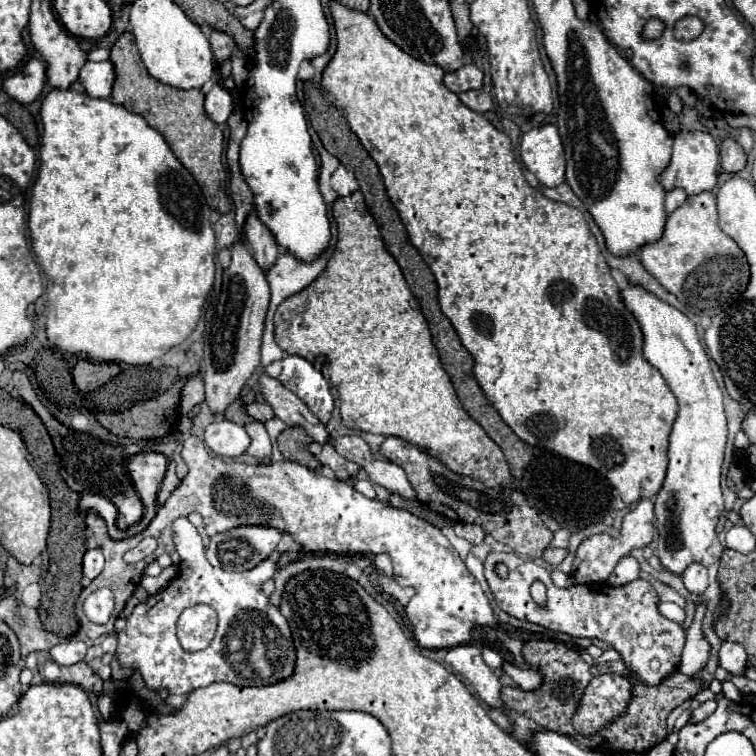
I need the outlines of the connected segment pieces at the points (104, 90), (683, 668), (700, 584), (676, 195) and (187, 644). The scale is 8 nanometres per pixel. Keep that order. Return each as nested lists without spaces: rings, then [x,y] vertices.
[[[87,61],[79,73],[79,81],[85,87],[87,95],[109,99],[115,83],[115,67],[111,61],[101,61],[101,63]]]
[[[697,607],[695,611],[695,619],[687,631],[687,641],[685,641],[685,649],[683,649],[683,659],[679,665],[679,671],[683,675],[697,675],[697,671],[707,663],[709,659],[709,643],[703,641],[701,635],[701,619],[705,615],[705,607]]]
[[[693,563],[683,573],[683,583],[691,595],[703,595],[707,589],[707,569],[701,563]]]
[[[679,189],[669,191],[665,195],[665,211],[667,211],[667,215],[671,215],[671,211],[675,211],[677,207],[681,207],[685,203],[685,199],[687,199],[687,195],[683,195],[683,191],[679,191]]]
[[[195,605],[181,613],[177,623],[177,637],[185,651],[195,653],[213,641],[217,631],[217,615],[207,605]]]

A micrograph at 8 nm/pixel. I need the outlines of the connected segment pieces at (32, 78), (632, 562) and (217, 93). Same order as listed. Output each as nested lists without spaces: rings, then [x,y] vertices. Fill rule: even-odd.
[[[29,59],[19,71],[15,71],[3,81],[3,89],[15,101],[27,105],[39,97],[43,83],[45,83],[45,63],[41,63],[39,59]]]
[[[627,555],[617,563],[617,567],[605,579],[605,583],[609,583],[611,587],[621,587],[621,585],[627,585],[627,583],[635,581],[637,577],[639,577],[639,563],[637,563],[637,559]]]
[[[215,83],[211,93],[205,97],[205,111],[215,123],[225,123],[229,119],[233,111],[233,101],[229,91],[221,83]]]

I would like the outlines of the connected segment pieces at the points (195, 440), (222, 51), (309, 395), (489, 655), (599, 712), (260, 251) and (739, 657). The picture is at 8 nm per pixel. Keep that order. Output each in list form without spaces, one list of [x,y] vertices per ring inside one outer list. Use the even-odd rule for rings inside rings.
[[[189,435],[183,441],[181,457],[189,465],[187,477],[181,485],[169,495],[169,499],[159,507],[155,519],[145,531],[131,539],[115,541],[107,533],[107,525],[101,515],[87,513],[85,523],[93,529],[95,541],[105,555],[103,573],[91,581],[89,587],[77,599],[75,613],[79,617],[81,629],[89,639],[113,633],[113,623],[119,617],[125,601],[137,589],[143,569],[157,559],[161,553],[173,551],[171,541],[171,523],[177,517],[187,517],[189,513],[199,513],[207,535],[217,535],[231,527],[243,523],[263,523],[269,527],[279,527],[281,531],[293,535],[307,551],[327,551],[327,553],[389,553],[393,559],[393,577],[401,587],[413,587],[415,597],[407,603],[405,613],[413,625],[415,641],[425,649],[445,649],[471,641],[471,631],[475,627],[497,627],[497,617],[491,609],[489,599],[483,589],[469,573],[467,565],[459,553],[451,547],[449,539],[431,523],[415,517],[405,509],[395,509],[383,505],[377,499],[369,499],[349,487],[343,481],[329,479],[319,475],[313,469],[307,469],[293,461],[281,463],[263,463],[263,465],[245,465],[239,461],[223,461],[207,453],[205,443],[197,435]],[[155,537],[159,547],[153,555],[139,563],[125,563],[123,553],[135,547],[141,539]],[[109,587],[115,595],[115,611],[105,625],[89,623],[83,617],[81,605],[91,591]]]
[[[211,31],[209,43],[211,43],[211,49],[213,49],[213,55],[215,55],[217,63],[221,63],[223,59],[229,59],[231,51],[235,47],[233,37],[229,37],[227,33],[221,33],[221,31]]]
[[[287,355],[265,367],[265,373],[281,381],[319,417],[321,423],[331,419],[333,395],[330,382],[309,361],[297,355]]]
[[[483,649],[483,661],[491,667],[491,669],[501,669],[503,667],[503,659],[501,659],[501,655],[497,653],[497,651],[493,651],[493,649]]]
[[[599,675],[591,679],[573,715],[573,727],[591,735],[607,723],[615,721],[631,699],[631,683],[619,675]]]
[[[255,209],[247,217],[247,221],[243,225],[243,233],[245,233],[249,247],[253,249],[253,257],[259,263],[259,267],[263,271],[267,267],[271,267],[271,263],[275,263],[275,259],[279,255],[279,245],[277,245],[277,239],[273,237],[273,233],[259,219]]]
[[[723,641],[721,649],[719,649],[719,665],[725,671],[729,671],[731,675],[743,675],[745,667],[747,667],[747,653],[745,653],[743,645]]]

